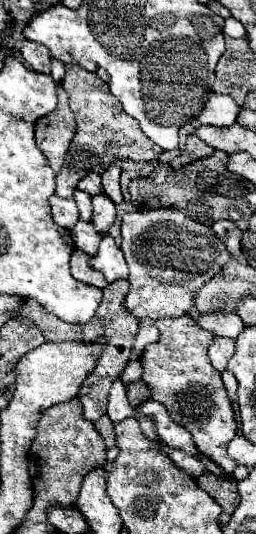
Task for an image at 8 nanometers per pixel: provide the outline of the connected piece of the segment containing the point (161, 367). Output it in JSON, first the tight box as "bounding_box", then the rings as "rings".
{"bounding_box":[140,316,236,474],"rings":[[[190,316],[162,318],[156,322],[156,326],[160,330],[160,340],[146,346],[140,358],[144,366],[142,380],[150,386],[152,400],[162,402],[172,420],[190,430],[192,440],[202,454],[210,456],[226,474],[232,474],[236,462],[230,460],[226,446],[236,434],[236,420],[222,378],[210,364],[206,352],[214,340],[214,334],[200,330]]]}

